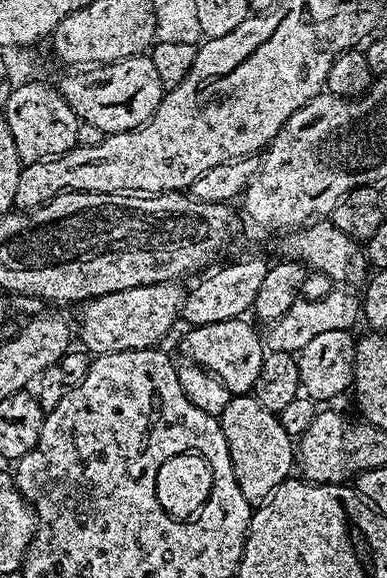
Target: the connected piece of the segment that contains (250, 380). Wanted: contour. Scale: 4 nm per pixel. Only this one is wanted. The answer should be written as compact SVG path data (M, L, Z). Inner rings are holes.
M236 317L235 319L227 319L223 323L207 323L206 325L195 325L189 328L186 328L184 331L185 338L181 341L181 353L186 362L192 363L194 365L198 365L199 367L203 367L208 373L213 373L217 378L222 381L223 384L227 387L227 391L231 391L234 395L249 395L252 394L253 388L255 387L255 379L259 379L259 367L263 367L263 359L266 355L266 348L263 344L263 337L260 332L256 333L255 330L252 329L251 326L248 325L248 320L242 319L240 317Z

